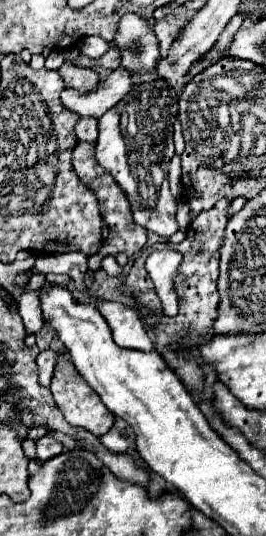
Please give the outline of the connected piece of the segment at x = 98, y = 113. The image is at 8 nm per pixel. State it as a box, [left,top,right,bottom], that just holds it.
[61,68,129,118]

